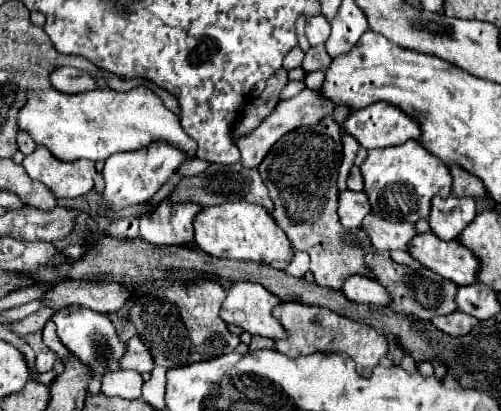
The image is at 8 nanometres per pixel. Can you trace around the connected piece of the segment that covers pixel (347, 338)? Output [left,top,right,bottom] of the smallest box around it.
[273,301,387,377]

